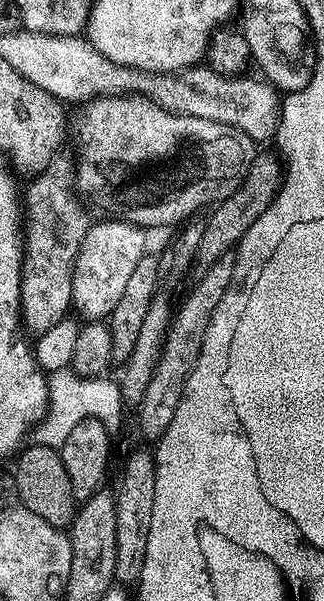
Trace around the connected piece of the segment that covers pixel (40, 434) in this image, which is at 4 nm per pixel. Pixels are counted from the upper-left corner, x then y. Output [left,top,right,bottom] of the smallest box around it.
[32,369,124,449]

